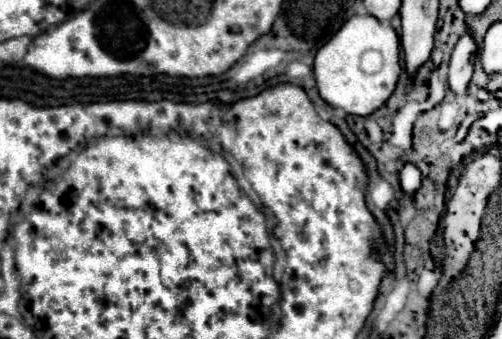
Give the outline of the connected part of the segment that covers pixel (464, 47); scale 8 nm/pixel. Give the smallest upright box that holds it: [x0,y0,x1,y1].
[449,36,477,96]

